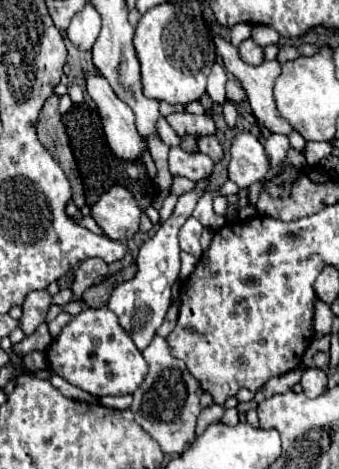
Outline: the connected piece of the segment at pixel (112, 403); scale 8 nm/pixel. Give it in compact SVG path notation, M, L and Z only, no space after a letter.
M127 394L127 396L101 396L97 398L97 402L101 406L107 406L107 408L115 408L115 410L127 410L133 402L133 398Z

